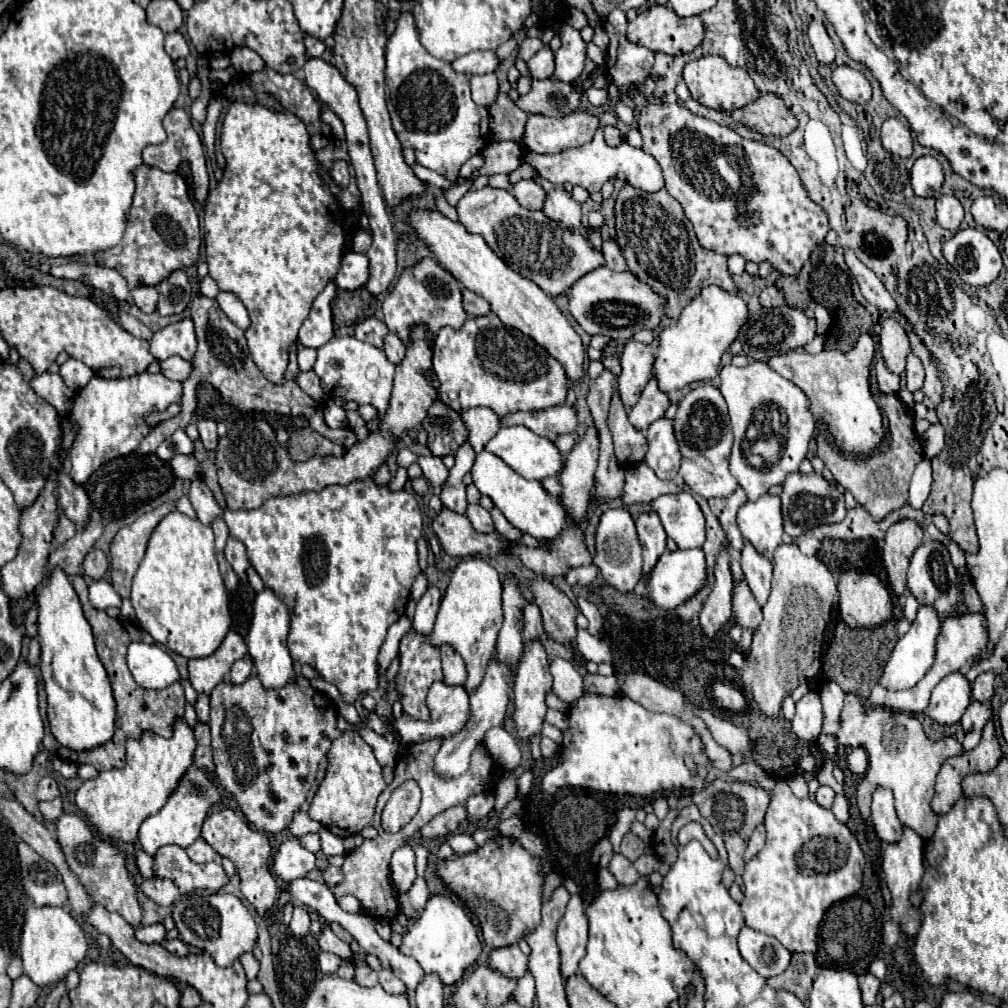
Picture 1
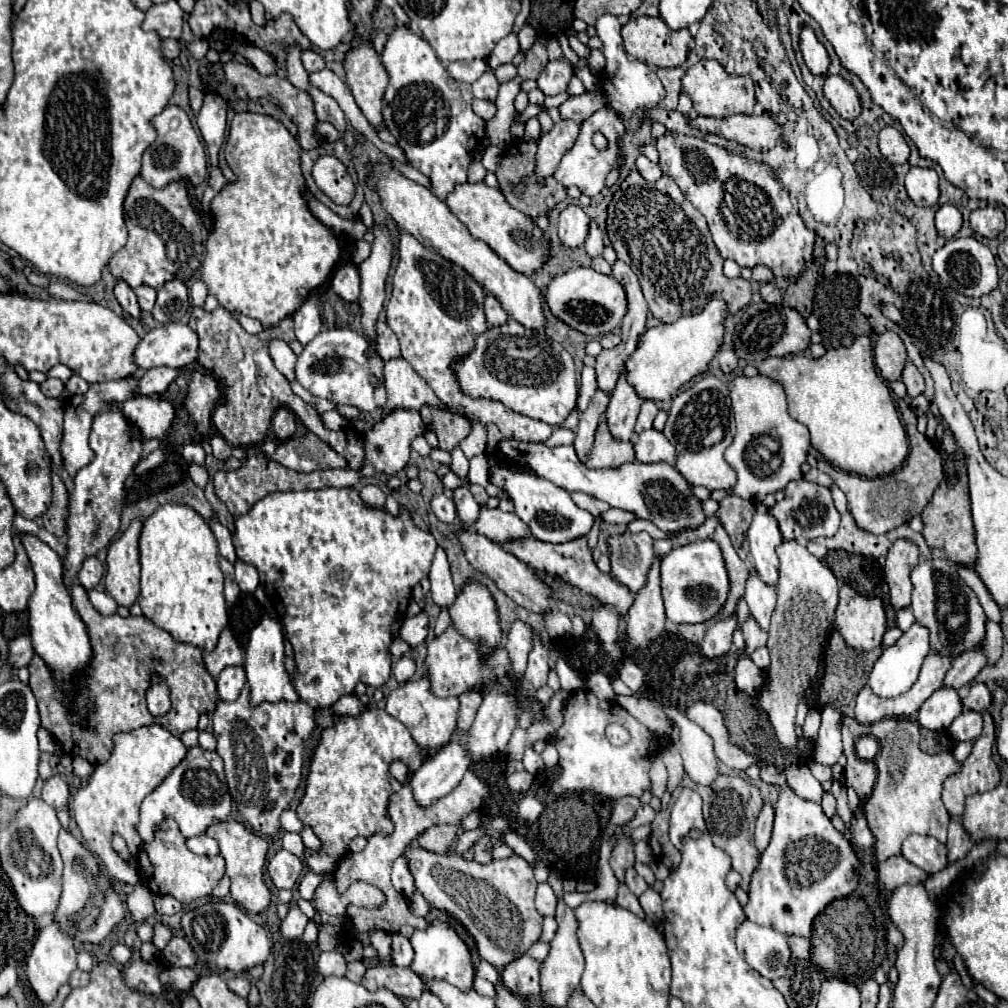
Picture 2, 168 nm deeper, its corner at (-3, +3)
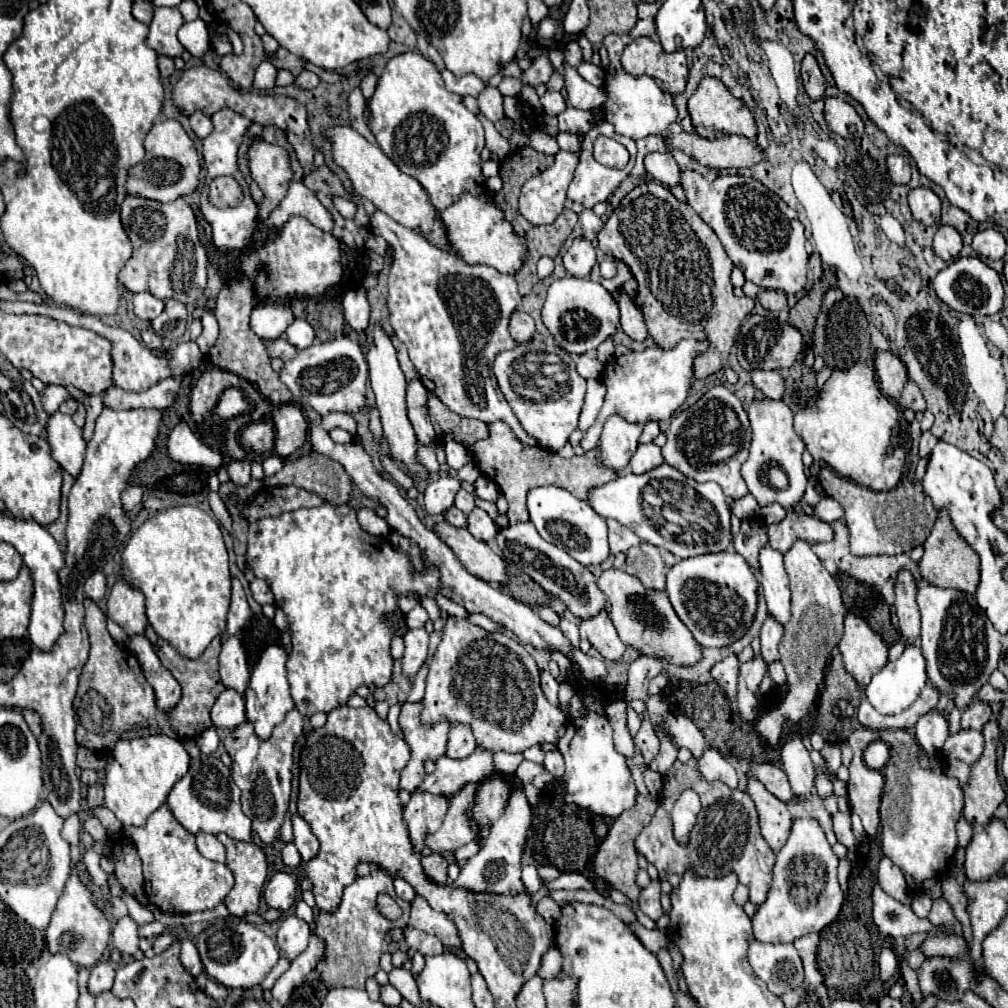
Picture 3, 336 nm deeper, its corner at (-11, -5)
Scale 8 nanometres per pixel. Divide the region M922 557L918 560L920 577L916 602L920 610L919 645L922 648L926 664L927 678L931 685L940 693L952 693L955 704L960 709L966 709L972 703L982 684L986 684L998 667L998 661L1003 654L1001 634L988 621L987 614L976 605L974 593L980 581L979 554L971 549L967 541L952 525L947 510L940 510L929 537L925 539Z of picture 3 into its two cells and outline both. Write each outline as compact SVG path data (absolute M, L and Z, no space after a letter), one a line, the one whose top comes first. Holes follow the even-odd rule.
M940 510L929 537L925 539L922 557L918 560L921 580L929 581L934 586L951 587L974 594L980 581L979 554L971 549L967 541L952 525L947 510Z
M919 580L916 602L920 610L919 645L927 664L928 682L940 693L952 693L956 706L964 710L972 703L982 684L986 684L991 673L997 669L999 657L1003 654L1002 635L991 621L988 621L987 614L976 605L974 594L951 587L934 586L929 581Z

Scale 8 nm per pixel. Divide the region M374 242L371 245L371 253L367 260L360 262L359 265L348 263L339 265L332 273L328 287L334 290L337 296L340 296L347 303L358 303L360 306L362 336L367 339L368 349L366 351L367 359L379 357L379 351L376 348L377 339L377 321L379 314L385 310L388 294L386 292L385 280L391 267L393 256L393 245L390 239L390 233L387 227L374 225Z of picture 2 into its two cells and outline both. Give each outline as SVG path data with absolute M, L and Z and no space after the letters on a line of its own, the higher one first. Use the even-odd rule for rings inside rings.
M374 225L372 227L374 232L374 242L371 245L371 253L367 260L356 265L357 273L359 273L360 296L358 298L358 305L360 306L361 328L363 330L362 336L367 339L368 349L366 351L367 359L379 357L379 351L376 348L377 339L377 321L379 314L385 310L385 302L387 302L388 294L386 292L385 280L391 267L391 260L393 256L393 245L390 239L390 233L387 227Z
M354 263L339 265L332 273L328 287L347 303L358 303L360 296L359 273Z

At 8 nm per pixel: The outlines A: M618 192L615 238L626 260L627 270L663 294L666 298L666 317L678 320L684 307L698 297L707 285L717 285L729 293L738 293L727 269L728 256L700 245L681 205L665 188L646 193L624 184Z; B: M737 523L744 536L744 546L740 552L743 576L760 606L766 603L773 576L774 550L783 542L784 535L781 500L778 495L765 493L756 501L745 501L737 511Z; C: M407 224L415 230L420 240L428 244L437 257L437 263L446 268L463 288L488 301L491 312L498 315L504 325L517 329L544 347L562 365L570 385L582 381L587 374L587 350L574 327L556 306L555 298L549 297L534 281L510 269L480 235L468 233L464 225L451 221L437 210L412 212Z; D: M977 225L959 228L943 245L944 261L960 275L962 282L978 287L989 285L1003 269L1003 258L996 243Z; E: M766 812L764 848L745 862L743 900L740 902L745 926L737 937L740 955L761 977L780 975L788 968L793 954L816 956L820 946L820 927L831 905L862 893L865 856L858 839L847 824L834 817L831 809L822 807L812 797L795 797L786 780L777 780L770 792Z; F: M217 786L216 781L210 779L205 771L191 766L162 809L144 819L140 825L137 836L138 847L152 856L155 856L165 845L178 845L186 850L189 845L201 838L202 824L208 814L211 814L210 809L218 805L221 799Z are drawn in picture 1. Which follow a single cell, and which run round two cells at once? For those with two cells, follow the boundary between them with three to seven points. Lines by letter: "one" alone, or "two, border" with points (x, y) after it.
A: one
B: two, border (745, 541), (749, 541), (771, 560)
C: one
D: one
E: two, border (745, 926), (747, 925), (761, 932), (771, 934), (792, 954)
F: one

